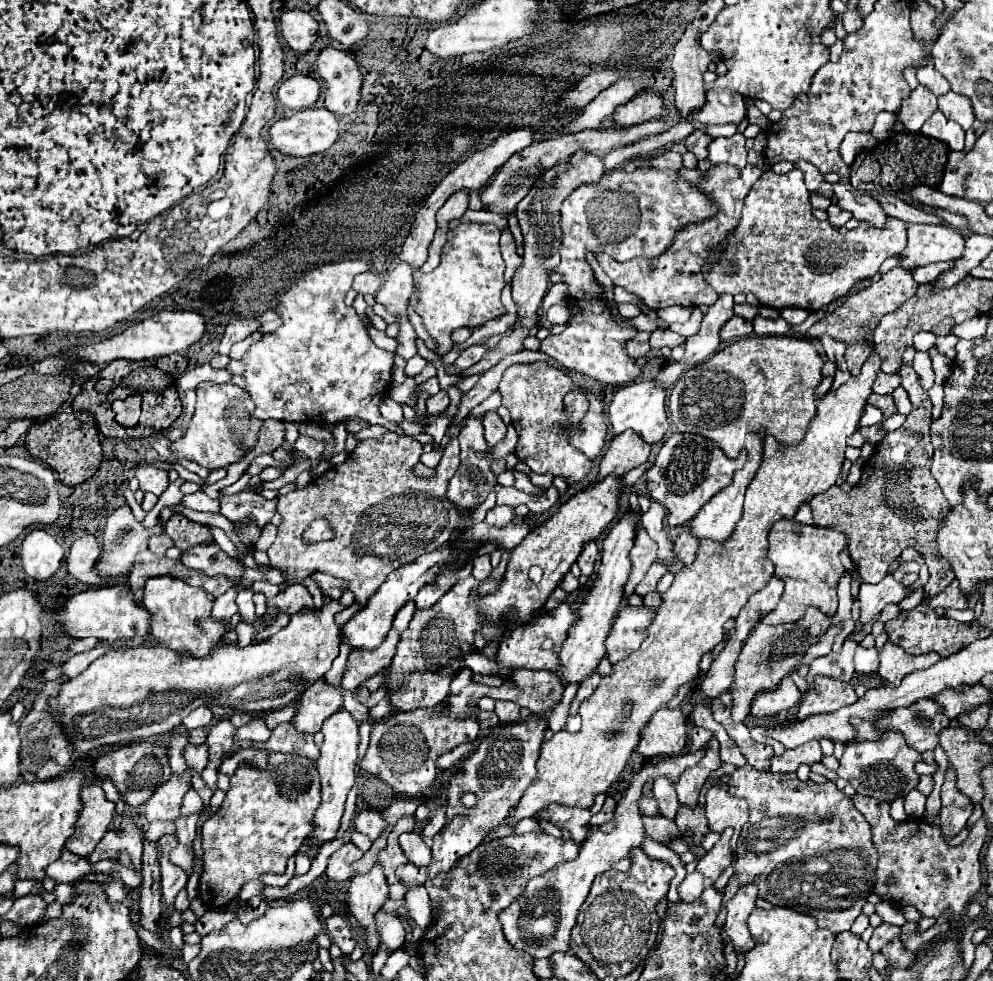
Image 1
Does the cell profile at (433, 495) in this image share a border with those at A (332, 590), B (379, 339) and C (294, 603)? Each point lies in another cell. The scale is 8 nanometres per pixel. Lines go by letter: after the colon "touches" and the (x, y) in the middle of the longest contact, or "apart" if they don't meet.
A: touches (332, 575)
B: apart
C: touches (290, 584)

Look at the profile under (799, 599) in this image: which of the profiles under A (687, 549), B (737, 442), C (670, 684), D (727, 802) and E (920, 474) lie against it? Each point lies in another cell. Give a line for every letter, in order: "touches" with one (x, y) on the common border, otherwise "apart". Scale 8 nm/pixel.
A: apart
B: apart
C: touches (768, 542)
D: apart
E: touches (834, 529)

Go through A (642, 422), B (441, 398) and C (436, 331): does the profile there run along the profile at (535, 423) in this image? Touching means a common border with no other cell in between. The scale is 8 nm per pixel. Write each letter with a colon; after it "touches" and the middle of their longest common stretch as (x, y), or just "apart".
A: apart
B: apart
C: apart

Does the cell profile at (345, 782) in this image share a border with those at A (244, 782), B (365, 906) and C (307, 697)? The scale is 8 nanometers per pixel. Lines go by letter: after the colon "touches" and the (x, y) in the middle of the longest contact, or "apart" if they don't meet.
A: touches (318, 804)
B: apart
C: touches (327, 718)

